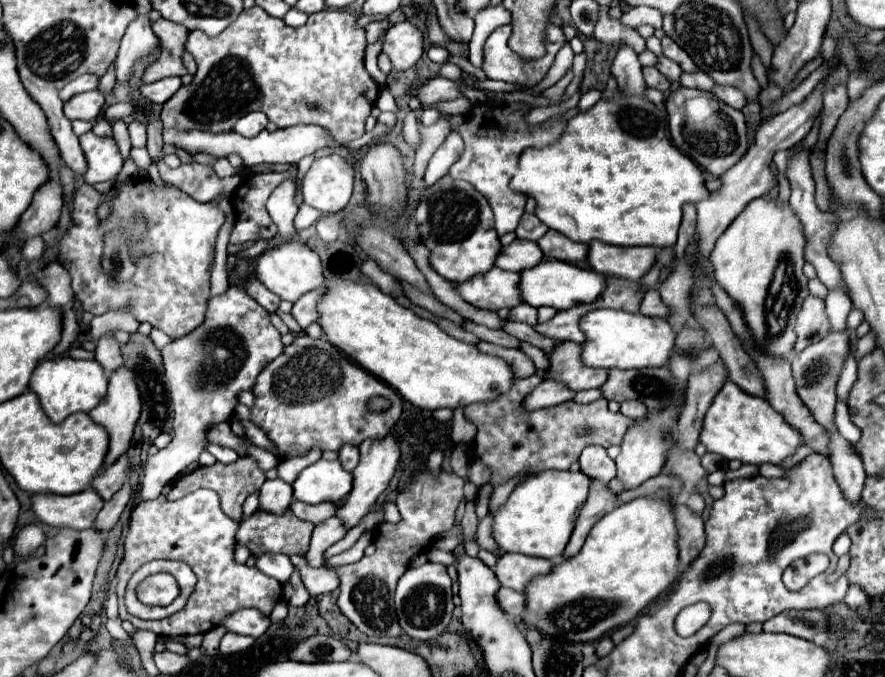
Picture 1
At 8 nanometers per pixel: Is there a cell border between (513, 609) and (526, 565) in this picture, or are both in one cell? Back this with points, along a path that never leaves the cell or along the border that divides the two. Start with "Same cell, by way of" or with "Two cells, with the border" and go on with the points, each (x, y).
Two cells, with the border (501, 587), (506, 587), (512, 590), (520, 591), (521, 593), (525, 593)

